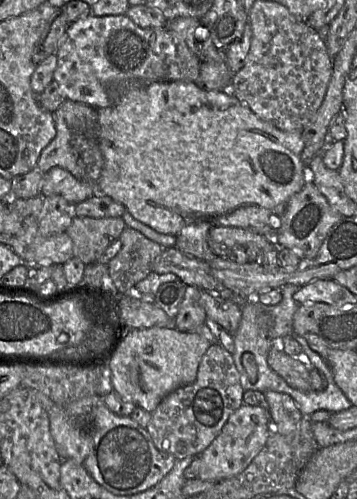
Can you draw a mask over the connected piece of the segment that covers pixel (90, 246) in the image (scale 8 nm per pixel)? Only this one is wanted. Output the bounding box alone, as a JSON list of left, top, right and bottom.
[66,217,126,265]

